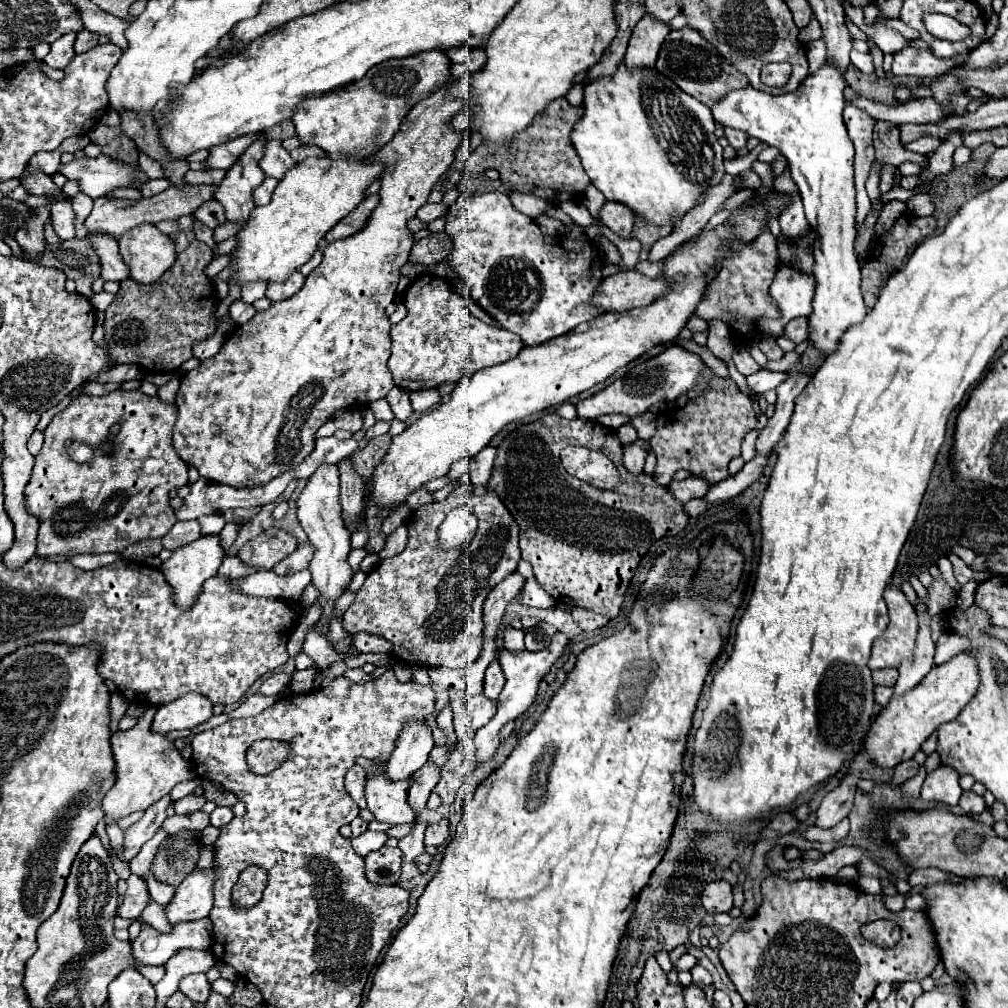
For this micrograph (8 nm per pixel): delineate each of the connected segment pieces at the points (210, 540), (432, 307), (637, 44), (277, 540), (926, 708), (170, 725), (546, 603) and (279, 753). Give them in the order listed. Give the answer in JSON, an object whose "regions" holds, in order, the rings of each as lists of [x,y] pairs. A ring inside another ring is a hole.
{"regions":[[[[202,536],[196,542],[190,542],[188,546],[182,546],[178,550],[172,552],[172,556],[162,562],[160,572],[164,574],[166,584],[172,586],[172,600],[180,610],[190,610],[190,606],[194,606],[194,602],[198,600],[198,594],[202,592],[202,584],[216,576],[220,564],[222,564],[222,550],[218,548],[218,536]]],[[[434,274],[418,276],[406,290],[404,304],[408,316],[390,330],[392,356],[388,370],[392,372],[394,384],[406,392],[440,388],[446,382],[458,384],[482,368],[508,362],[524,348],[516,334],[474,318],[468,312],[466,298],[454,292],[448,280]],[[480,340],[484,340],[484,344],[480,344]]],[[[644,14],[642,20],[634,26],[634,32],[628,42],[628,50],[624,56],[624,64],[628,68],[634,66],[646,66],[652,68],[656,64],[658,50],[666,36],[670,34],[672,26],[668,22],[662,22],[650,14]]],[[[268,528],[260,536],[246,542],[238,554],[240,560],[254,564],[262,570],[272,570],[280,560],[292,554],[298,546],[298,540],[282,530],[282,528]]],[[[962,652],[950,662],[932,668],[926,678],[902,696],[892,696],[892,700],[882,708],[882,712],[872,722],[866,740],[864,754],[880,768],[894,768],[900,762],[910,760],[922,746],[922,742],[944,722],[954,720],[960,710],[970,702],[978,688],[978,668],[974,654]]],[[[190,692],[186,696],[176,698],[170,704],[164,704],[156,710],[156,718],[152,722],[152,730],[160,734],[168,734],[172,730],[192,730],[194,726],[206,722],[212,716],[212,702],[198,694]]],[[[528,586],[524,588],[524,604],[528,606],[536,606],[536,608],[552,608],[554,600],[550,598],[550,594],[546,594],[546,590],[542,590],[542,586]]],[[[258,740],[250,746],[246,758],[248,758],[250,770],[254,770],[256,774],[266,774],[278,768],[286,760],[288,752],[290,752],[290,746],[286,746],[286,742]]]]}

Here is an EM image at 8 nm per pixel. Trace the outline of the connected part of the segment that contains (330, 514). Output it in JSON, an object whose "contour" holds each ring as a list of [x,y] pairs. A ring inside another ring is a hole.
{"contour":[[[320,466],[306,484],[304,492],[300,494],[298,502],[298,520],[308,540],[314,544],[316,552],[310,562],[312,570],[312,584],[322,592],[318,602],[324,604],[322,618],[330,618],[334,610],[334,600],[348,588],[352,580],[352,570],[348,566],[348,552],[350,552],[350,532],[344,526],[342,506],[340,506],[340,474],[338,466]]]}

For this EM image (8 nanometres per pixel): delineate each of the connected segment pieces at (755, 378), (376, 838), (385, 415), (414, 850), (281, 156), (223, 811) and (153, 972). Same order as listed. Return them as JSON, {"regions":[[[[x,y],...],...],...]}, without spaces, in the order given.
{"regions":[[[[758,370],[756,374],[748,376],[748,386],[752,392],[764,394],[766,390],[776,390],[782,382],[786,382],[786,372],[770,372],[770,370]]],[[[366,830],[358,838],[352,838],[352,846],[354,846],[354,850],[360,856],[366,856],[368,852],[382,848],[386,844],[386,840],[388,840],[388,836],[384,832],[370,832],[370,830]]],[[[378,400],[378,402],[370,404],[368,408],[374,412],[376,420],[384,420],[384,422],[392,422],[394,420],[394,414],[392,414],[392,410],[390,410],[390,406],[388,406],[386,400]]],[[[416,820],[412,830],[410,830],[410,834],[400,840],[398,848],[404,854],[404,858],[402,858],[404,862],[414,862],[414,858],[424,852],[424,832],[426,832],[426,828],[428,828],[426,822]]],[[[268,140],[266,142],[266,152],[262,156],[262,160],[258,162],[258,166],[262,168],[262,172],[266,176],[272,176],[276,180],[282,180],[282,176],[294,166],[296,162],[292,160],[290,152],[282,146],[280,140]]],[[[218,806],[218,808],[215,808],[210,814],[210,823],[220,828],[220,826],[228,824],[232,818],[234,818],[234,814],[232,814],[232,810],[230,810],[229,807]]],[[[142,966],[140,972],[142,972],[142,976],[146,976],[152,984],[158,984],[158,982],[164,978],[166,968],[164,968],[164,966]]]]}

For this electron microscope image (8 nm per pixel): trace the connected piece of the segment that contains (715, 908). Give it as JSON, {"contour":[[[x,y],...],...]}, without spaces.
{"contour":[[[716,880],[708,884],[702,892],[702,906],[710,914],[730,912],[732,908],[732,886],[726,880]]]}

